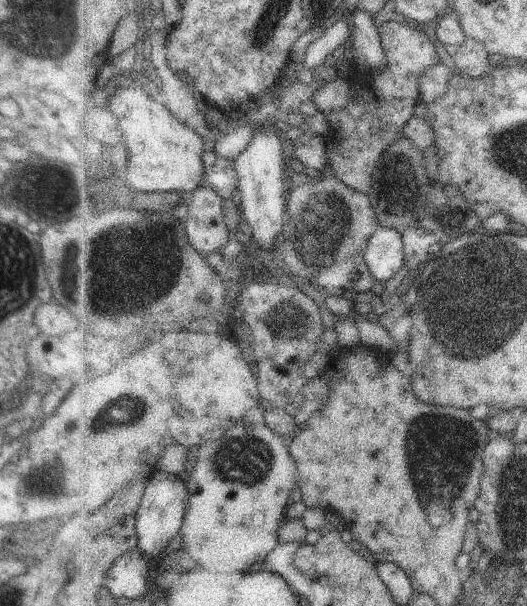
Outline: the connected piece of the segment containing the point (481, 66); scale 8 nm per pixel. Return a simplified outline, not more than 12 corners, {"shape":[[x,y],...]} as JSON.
{"shape":[[468,38],[453,58],[459,73],[490,73],[485,42]]}

